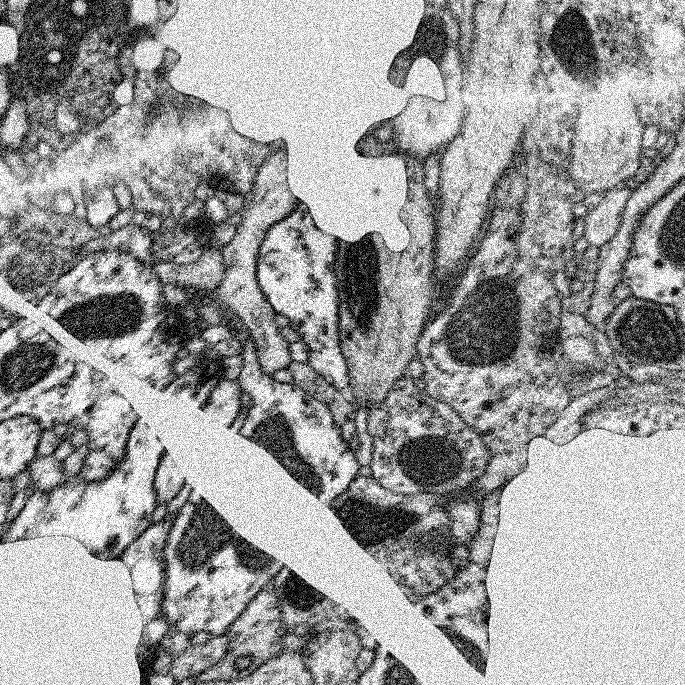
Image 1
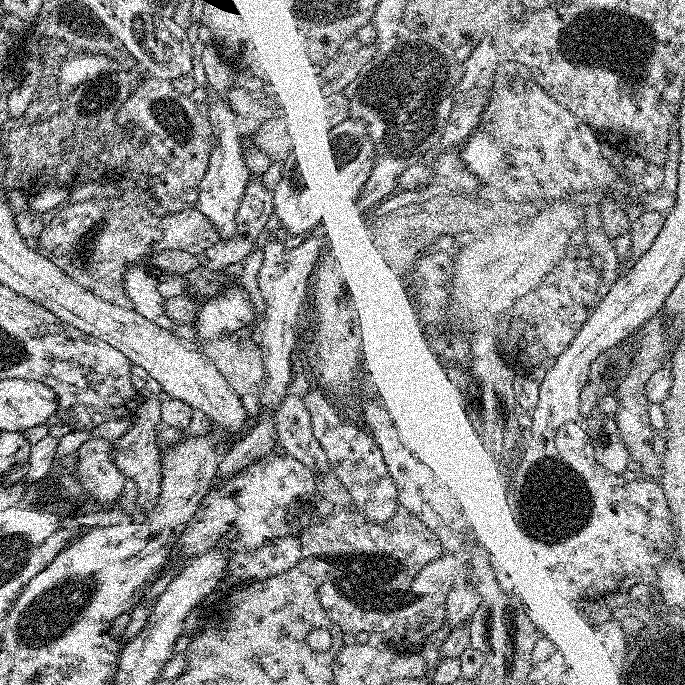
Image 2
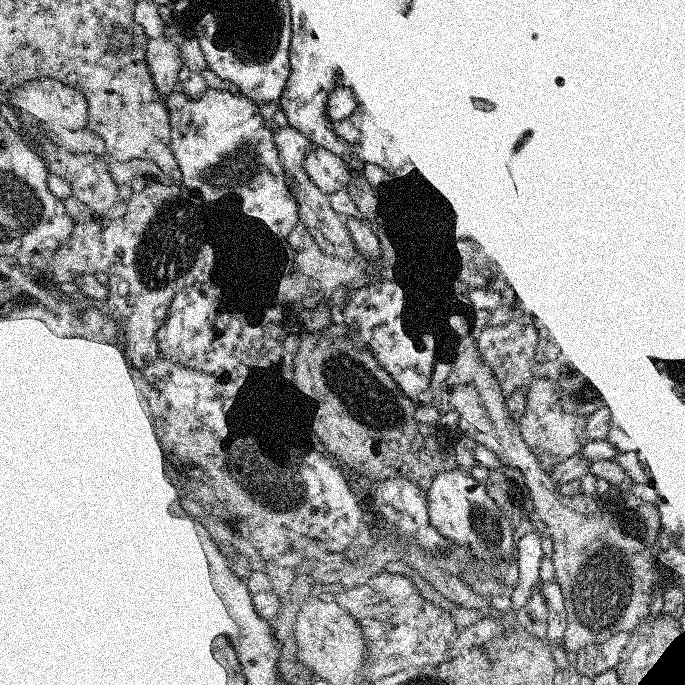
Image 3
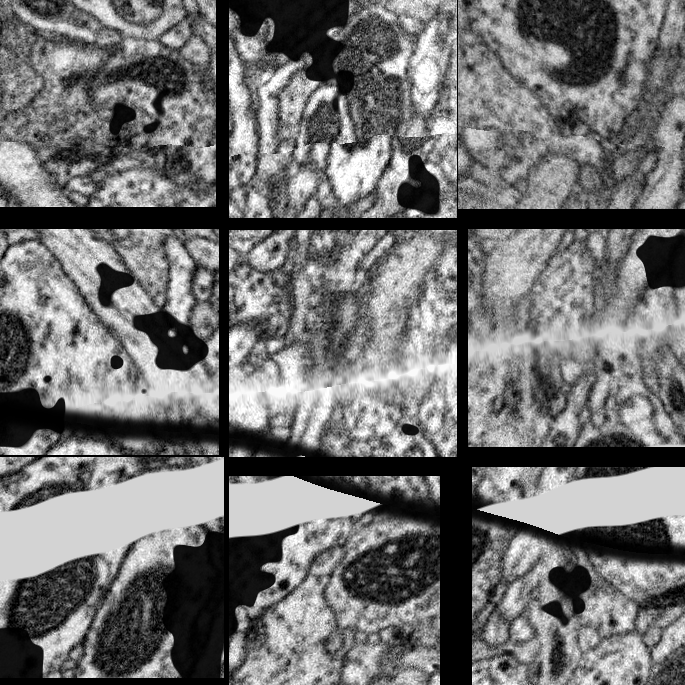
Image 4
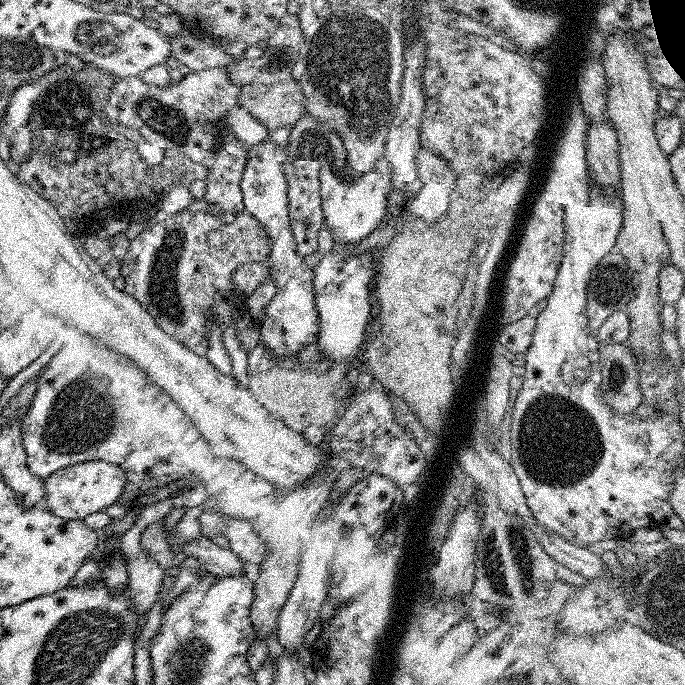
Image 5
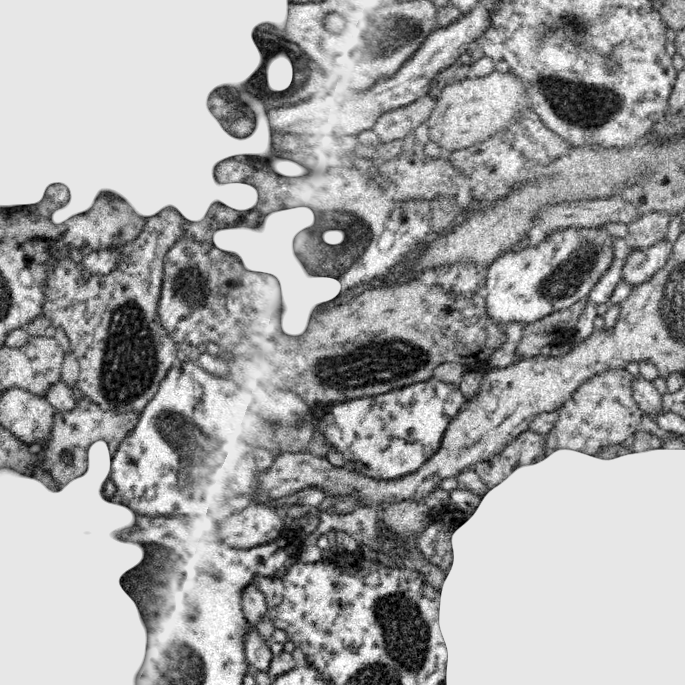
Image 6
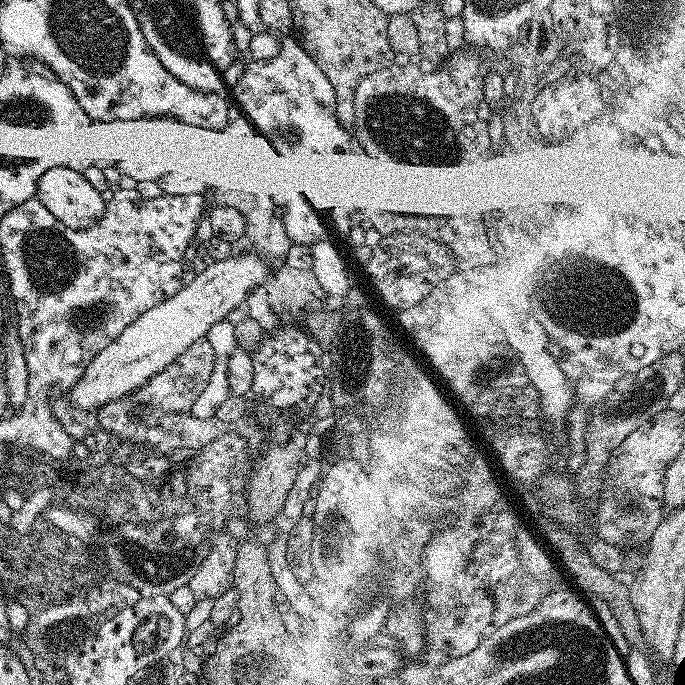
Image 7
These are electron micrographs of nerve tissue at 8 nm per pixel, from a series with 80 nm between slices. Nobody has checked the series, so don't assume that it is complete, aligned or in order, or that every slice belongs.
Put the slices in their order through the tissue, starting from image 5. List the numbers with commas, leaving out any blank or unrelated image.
5, 2, 4, 7, 3, 6, 1

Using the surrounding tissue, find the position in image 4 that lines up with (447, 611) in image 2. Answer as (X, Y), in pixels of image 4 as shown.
(492, 583)

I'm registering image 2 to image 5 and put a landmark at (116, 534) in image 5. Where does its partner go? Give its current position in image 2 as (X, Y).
(45, 451)

